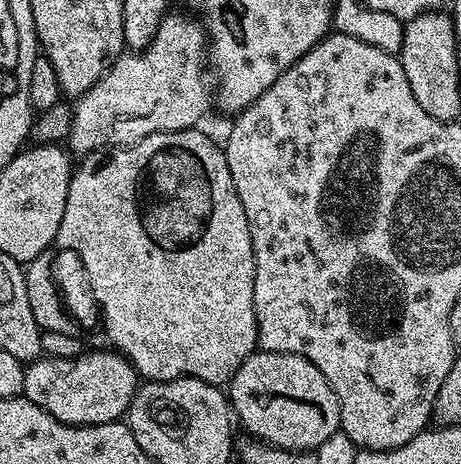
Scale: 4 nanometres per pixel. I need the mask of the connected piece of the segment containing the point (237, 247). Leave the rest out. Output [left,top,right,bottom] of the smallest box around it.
[56,127,258,385]

